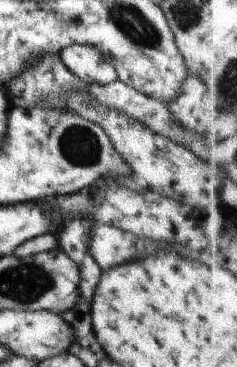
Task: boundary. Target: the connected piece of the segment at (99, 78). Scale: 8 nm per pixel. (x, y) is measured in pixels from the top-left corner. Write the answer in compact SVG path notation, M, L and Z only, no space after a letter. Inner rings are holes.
M71 44L60 51L63 65L83 83L105 85L118 80L115 67L101 51L90 45Z

